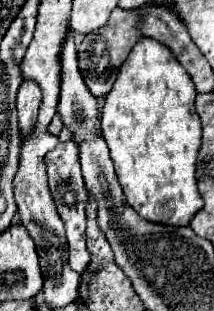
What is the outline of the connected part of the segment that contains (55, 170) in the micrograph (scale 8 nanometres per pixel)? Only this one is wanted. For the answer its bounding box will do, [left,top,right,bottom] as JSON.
[44,142,90,274]

